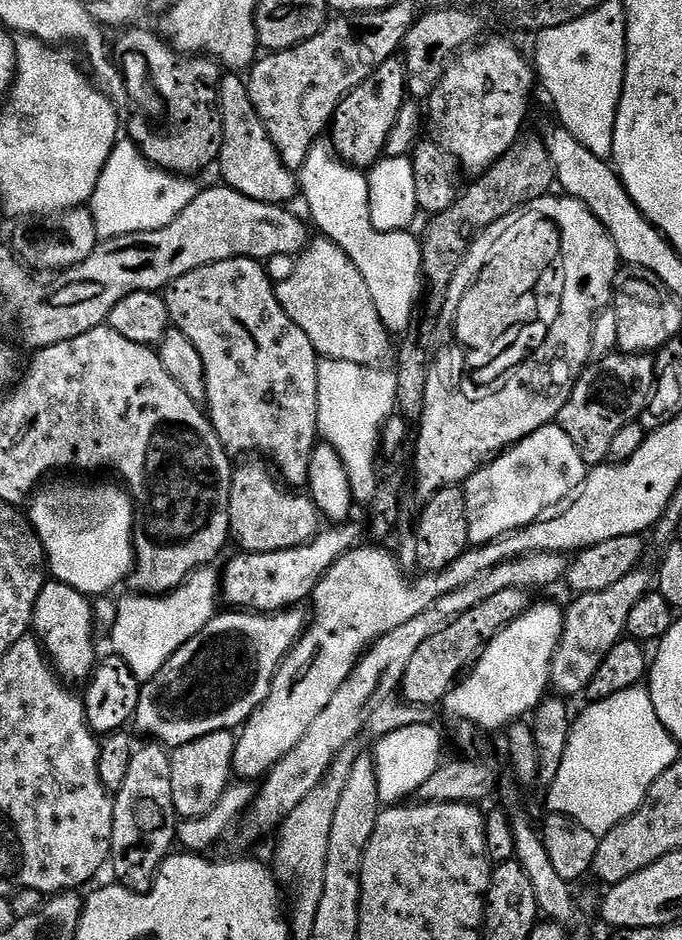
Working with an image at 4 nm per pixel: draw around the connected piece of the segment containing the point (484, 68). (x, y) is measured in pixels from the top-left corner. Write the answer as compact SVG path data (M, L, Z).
M486 40L461 51L449 63L442 74L442 82L438 82L426 101L426 128L431 139L437 140L445 150L454 154L461 169L471 174L488 171L521 139L525 131L524 119L528 116L528 99L532 96L532 83L535 85L538 80L533 61L529 57L527 60L510 41Z

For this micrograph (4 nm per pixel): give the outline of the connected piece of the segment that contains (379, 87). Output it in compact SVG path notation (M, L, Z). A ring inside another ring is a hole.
M393 58L382 62L366 82L345 96L330 121L330 143L347 164L367 170L385 155L387 140L406 101L407 90L408 74L404 70L404 61Z

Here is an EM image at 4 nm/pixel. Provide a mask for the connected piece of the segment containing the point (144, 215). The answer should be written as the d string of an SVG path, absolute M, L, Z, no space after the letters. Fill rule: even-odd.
M117 139L114 150L98 178L90 207L96 223L96 232L105 240L129 236L135 232L153 232L170 226L198 191L195 179L157 168L142 155L131 139Z

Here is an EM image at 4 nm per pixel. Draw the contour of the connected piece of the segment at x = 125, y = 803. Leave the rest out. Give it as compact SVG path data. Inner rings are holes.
M144 742L132 753L130 770L126 770L126 782L115 789L112 805L114 806L114 822L110 846L110 868L113 868L115 879L124 887L133 890L141 889L143 878L155 877L160 870L160 852L165 852L164 844L177 843L176 829L178 817L172 801L170 786L170 766L172 757L169 749L159 742ZM160 828L168 828L168 832L160 832Z

